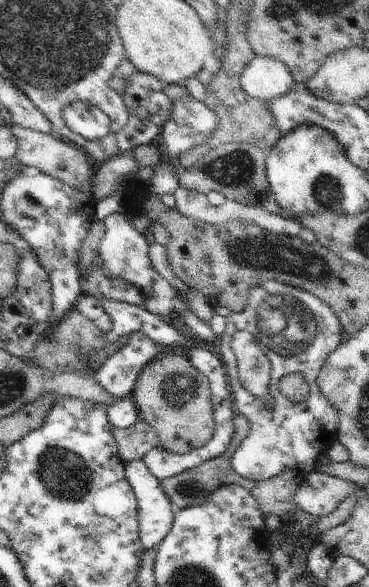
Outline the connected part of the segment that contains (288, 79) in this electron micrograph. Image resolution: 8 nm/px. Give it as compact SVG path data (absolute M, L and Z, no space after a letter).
M256 56L249 61L240 76L243 91L265 102L272 102L289 92L294 85L293 75L277 59L268 56Z

